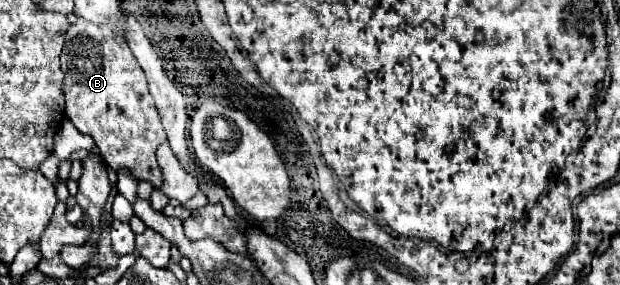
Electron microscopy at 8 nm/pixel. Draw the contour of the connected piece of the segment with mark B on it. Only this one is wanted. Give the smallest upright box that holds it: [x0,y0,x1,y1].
[61,20,163,188]

